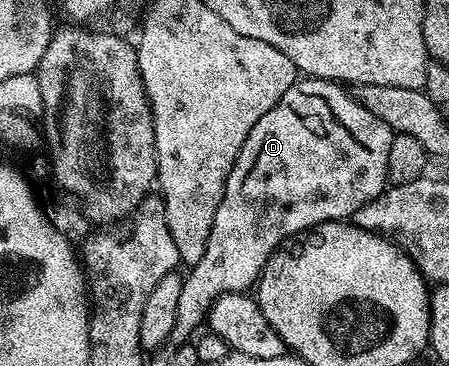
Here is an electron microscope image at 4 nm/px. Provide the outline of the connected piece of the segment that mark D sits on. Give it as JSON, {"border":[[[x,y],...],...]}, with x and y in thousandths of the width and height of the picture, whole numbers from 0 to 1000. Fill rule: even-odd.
{"border":[[[664,213],[661,224],[648,232],[648,243],[639,243],[639,254],[630,254],[630,265],[621,265],[617,284],[595,309],[586,309],[586,320],[577,320],[568,352],[559,352],[550,385],[541,385],[541,407],[532,407],[532,429],[506,484],[506,505],[497,538],[488,549],[488,571],[479,571],[479,604],[470,615],[470,637],[461,648],[452,702],[443,702],[443,724],[419,732],[416,749],[410,754],[412,776],[408,779],[408,801],[399,809],[399,844],[390,844],[390,899],[381,899],[376,937],[385,943],[410,940],[419,929],[412,923],[445,883],[450,891],[459,880],[470,833],[488,811],[552,798],[570,776],[572,760],[581,754],[590,716],[601,708],[630,656],[664,642],[670,631],[686,631],[693,620],[708,620],[713,609],[775,601],[804,563],[815,560],[849,522],[855,522],[862,511],[864,429],[878,366],[873,352],[853,342],[853,331],[844,331],[844,320],[835,320],[831,309],[808,298],[808,287],[800,287],[800,276],[786,268],[784,257],[762,230],[744,227],[739,216]]]}

